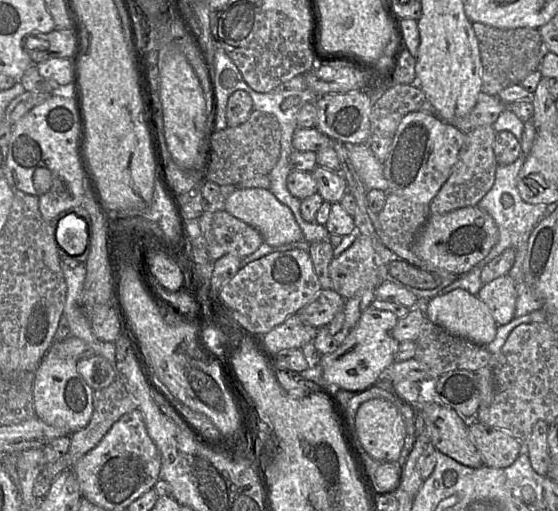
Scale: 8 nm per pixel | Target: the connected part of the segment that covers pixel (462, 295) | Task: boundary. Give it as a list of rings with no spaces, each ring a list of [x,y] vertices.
[[[456,289],[445,294],[439,294],[424,303],[426,317],[433,323],[444,328],[449,333],[486,346],[494,340],[497,323],[488,306],[477,296],[466,290]]]

